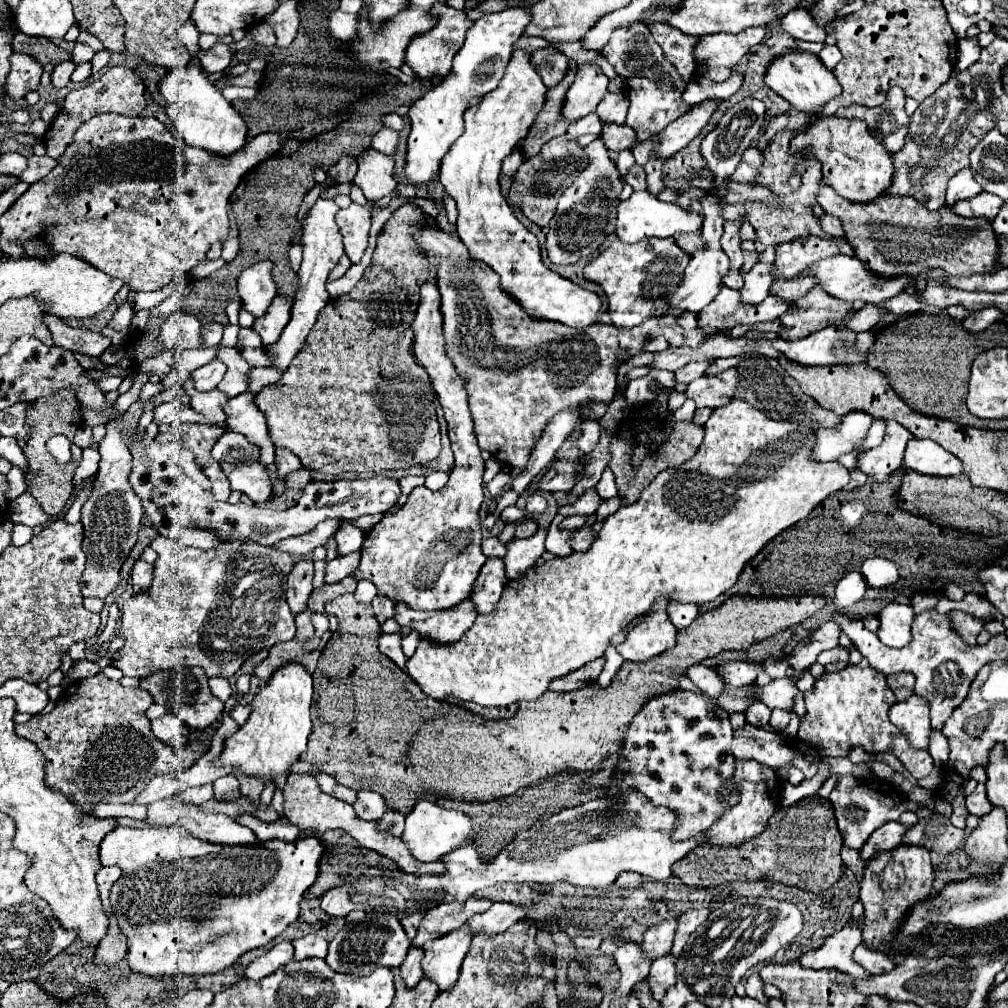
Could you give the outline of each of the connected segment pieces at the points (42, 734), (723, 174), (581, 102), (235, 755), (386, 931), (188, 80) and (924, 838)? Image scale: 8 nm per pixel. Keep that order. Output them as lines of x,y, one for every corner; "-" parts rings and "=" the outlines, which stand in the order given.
96,674
96,676
92,676
92,678
82,678
82,680
74,682
74,684
70,684
68,688
64,688
62,694
60,694
60,698
56,700
56,708
54,708
50,714
32,716
26,724
18,724
18,726
16,726
16,734
18,734
20,738
26,738
26,740
34,742
34,744
44,752
44,756
46,756
46,782
48,782
48,788
58,790
58,792
62,792
64,796
68,796
68,800
72,800
72,802
80,808
82,814
94,816
94,810
92,810
94,804
100,804
100,802
104,802
104,804
128,804
128,802
132,802
132,800
144,790
144,786
146,786
152,778
156,778
158,774
170,774
170,772
182,772
182,770
184,770
184,768
182,768
182,762
176,758
174,750
168,748
166,744
162,744
160,740
156,740
156,736
152,736
150,720
146,718
146,710
152,706
152,702
154,702
154,700
152,700
152,696
150,696
146,690
142,690
142,688
124,688
124,686
120,686
120,682
114,682
114,680
106,678
104,674
=
744,98
742,102
738,102
730,110
726,110
726,114
718,122
718,126
702,140
702,156
706,158
706,166
708,166
710,174
718,180
720,186
722,186
724,180
730,180
732,172
742,162
744,150
750,148
752,140
758,138
764,124
766,124
764,104
760,100
754,100
754,98
=
596,64
580,66
564,98
564,106
562,106
564,118
568,122
576,122
582,116
594,112
602,96
606,94
606,86
608,86
608,78
600,72
=
300,664
282,666
272,674
272,680
260,690
260,694
256,694
250,718
234,736
226,738
226,748
214,762
252,778
272,776
272,782
276,776
288,776
288,768
306,750
306,742
312,732
310,704
312,676
=
350,912
344,928
334,936
334,940
328,946
326,964
340,974
368,976
378,966
384,968
402,966
408,948
410,948
410,940
394,916
376,914
376,912
=
188,64
168,70
158,80
158,90
166,100
164,106
166,116
190,146
198,146
220,156
232,156
246,144
248,140
246,122
232,108
232,104
220,94
220,90
206,78
206,72
200,66
=
932,814
928,820
920,820
914,828
904,834
902,844
908,846
924,846
936,854
950,854
962,848
964,830
954,828
950,820

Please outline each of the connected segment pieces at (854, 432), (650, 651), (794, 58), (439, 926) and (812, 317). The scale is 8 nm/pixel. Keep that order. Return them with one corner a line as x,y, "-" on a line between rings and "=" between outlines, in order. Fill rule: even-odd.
850,412
844,416
842,424
838,428
820,428
816,430
816,440
812,446
812,460
816,462
832,462
840,458
842,454
850,452
856,444
862,442
866,436
872,416
864,412
=
668,598
656,600
642,622
638,622
628,634
622,644
616,646
616,650
632,662
650,660
664,650
672,648
676,644
676,626
668,620
=
802,50
776,58
766,72
766,84
778,96
788,100
792,104
792,108
808,114
810,120
818,120
824,112
826,102
842,94
842,86
838,84
836,76
818,60
818,56
814,56
810,52
802,52
=
468,898
464,904
458,902
448,902
448,904
440,904
432,910
428,910
420,922
418,934
412,940
414,948
420,948
424,942
446,936
448,932
454,932
456,928
460,928
470,916
486,912
490,908
490,900
476,900
476,898
=
814,286
796,300
796,308
792,308
792,312
784,312
784,316
780,316
782,330
778,336
784,340
800,340
810,336
812,332
826,328
826,324
834,324
844,318
850,306
852,302
832,298
822,292
820,286

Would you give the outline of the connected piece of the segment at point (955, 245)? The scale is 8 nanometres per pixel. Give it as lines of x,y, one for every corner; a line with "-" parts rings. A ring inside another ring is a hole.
820,182
816,200
824,212
840,218
858,260
882,278
922,276
932,268
942,268
950,276
970,276
972,272
990,272
996,264
998,244
992,226
984,218
962,218
946,206
930,212
912,196
884,196
874,202
850,202
824,182

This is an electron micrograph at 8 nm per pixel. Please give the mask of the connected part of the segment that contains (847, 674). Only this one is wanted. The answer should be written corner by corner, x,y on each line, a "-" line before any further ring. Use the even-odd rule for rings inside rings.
866,662
852,666
848,664
846,670
842,672
834,672
834,674
824,674
822,678
816,680
814,684
814,692
806,694
806,718
800,722
800,730
798,730
798,738
794,742
794,748
800,754
812,754
812,756
820,756
820,758
828,758
828,756
848,756
848,752
854,746
864,746
868,752
892,752
894,756
898,756
904,764
904,768
914,776
914,778
926,778
932,770
932,756
928,754
928,750
916,750
908,744
908,740
898,732
898,728
888,720
888,710
890,706
896,702
894,692
886,686
886,676
874,668
870,668

